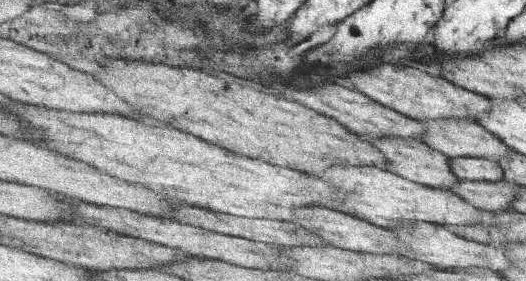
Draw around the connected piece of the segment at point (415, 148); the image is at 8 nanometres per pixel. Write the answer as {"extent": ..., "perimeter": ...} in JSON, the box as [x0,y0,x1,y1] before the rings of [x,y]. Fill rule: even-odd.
{"extent":[363,136,461,190],"perimeter":[[[363,136],[363,138],[372,142],[374,147],[378,147],[388,157],[386,169],[390,173],[432,188],[443,188],[444,190],[454,188],[461,181],[452,173],[452,167],[450,167],[451,158],[436,149],[432,149],[430,145],[426,145],[419,138],[400,136],[383,137],[382,139],[371,139],[370,136]]]}

